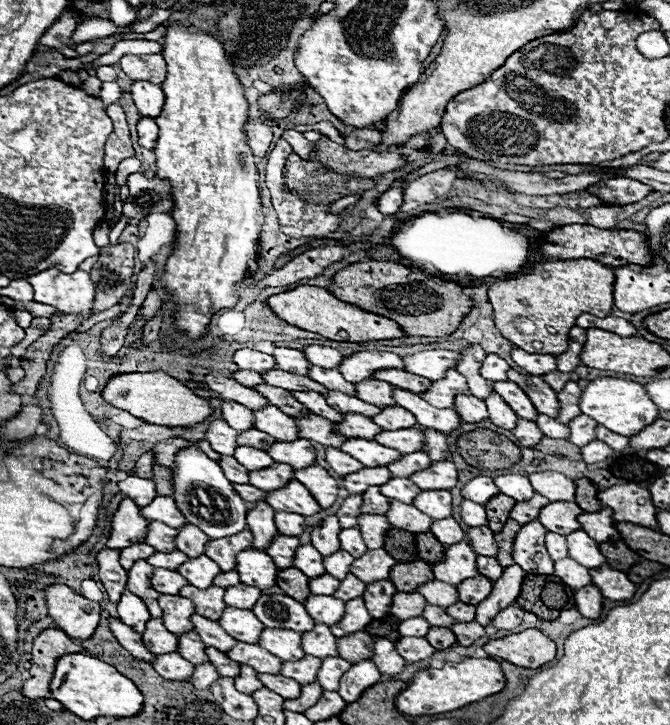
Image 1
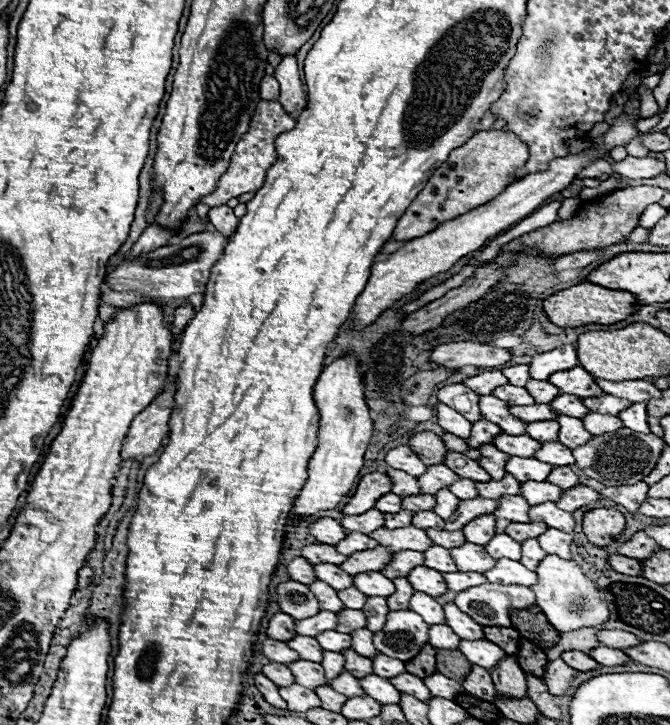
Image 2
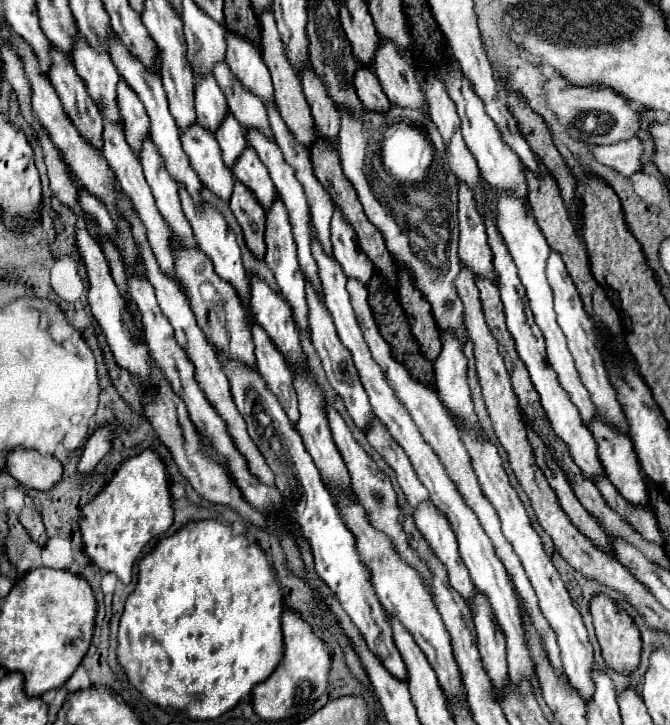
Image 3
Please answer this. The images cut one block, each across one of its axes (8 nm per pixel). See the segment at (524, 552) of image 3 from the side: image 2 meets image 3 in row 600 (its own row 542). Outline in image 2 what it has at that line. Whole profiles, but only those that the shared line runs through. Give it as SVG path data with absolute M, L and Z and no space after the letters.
M548 528L544 534L538 536L540 546L546 550L546 554L556 554L564 560L570 560L570 544L572 544L572 534L560 532L556 528Z

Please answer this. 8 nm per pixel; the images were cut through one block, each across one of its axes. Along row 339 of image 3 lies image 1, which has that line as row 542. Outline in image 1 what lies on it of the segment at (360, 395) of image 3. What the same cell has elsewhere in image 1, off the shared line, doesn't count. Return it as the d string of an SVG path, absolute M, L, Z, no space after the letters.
M328 516L324 518L322 524L314 526L310 538L312 538L312 546L322 554L322 556L330 556L336 550L340 550L340 542L338 542L338 534L340 534L340 524L336 516Z

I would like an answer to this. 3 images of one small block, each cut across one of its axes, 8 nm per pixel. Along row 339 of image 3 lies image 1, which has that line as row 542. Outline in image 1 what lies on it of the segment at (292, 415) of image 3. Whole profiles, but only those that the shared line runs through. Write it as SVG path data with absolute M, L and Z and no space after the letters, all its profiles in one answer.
M260 500L248 512L246 520L248 520L248 528L254 534L252 548L264 550L264 546L268 546L268 542L272 542L272 534L278 534L276 526L274 526L274 508Z

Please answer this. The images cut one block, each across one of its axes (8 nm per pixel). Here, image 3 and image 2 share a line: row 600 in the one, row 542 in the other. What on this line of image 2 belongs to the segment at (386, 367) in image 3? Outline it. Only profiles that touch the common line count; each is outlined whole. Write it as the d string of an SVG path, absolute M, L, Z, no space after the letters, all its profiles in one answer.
M528 538L522 542L522 560L524 566L528 566L530 570L536 570L536 566L540 564L540 560L546 556L546 552L538 546L536 538Z

